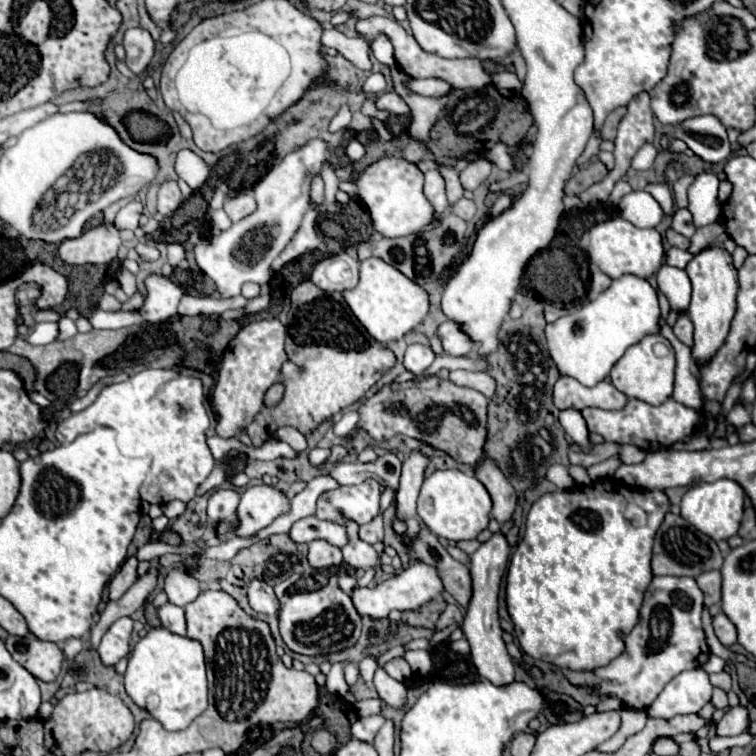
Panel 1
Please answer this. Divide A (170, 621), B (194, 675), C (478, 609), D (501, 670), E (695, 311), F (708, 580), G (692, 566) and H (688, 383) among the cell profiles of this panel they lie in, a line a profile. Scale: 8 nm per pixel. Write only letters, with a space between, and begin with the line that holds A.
A
B
C D
E
F
G
H

